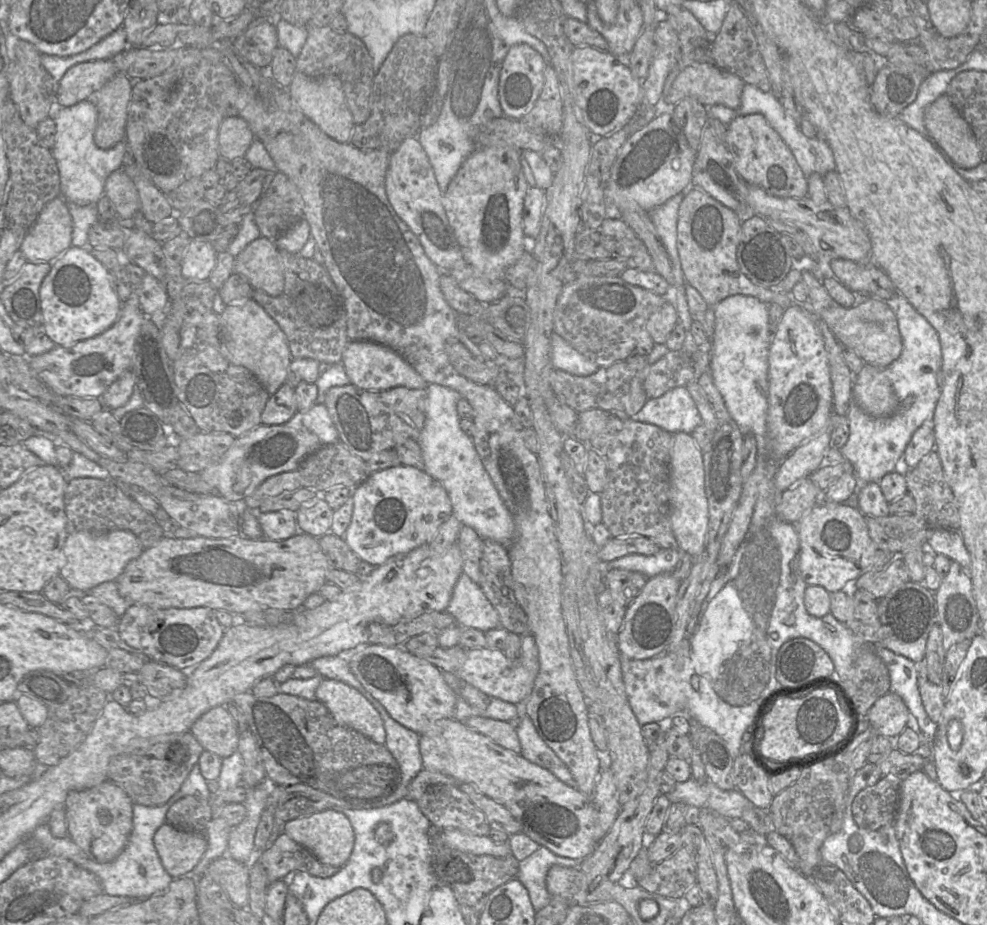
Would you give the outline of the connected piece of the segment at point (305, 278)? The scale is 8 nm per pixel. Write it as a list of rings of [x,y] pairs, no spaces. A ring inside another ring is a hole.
[[[278,250],[282,265],[284,288],[279,296],[253,289],[252,299],[278,324],[285,334],[293,359],[313,359],[327,365],[340,364],[342,354],[350,343],[346,329],[344,297],[324,265]]]

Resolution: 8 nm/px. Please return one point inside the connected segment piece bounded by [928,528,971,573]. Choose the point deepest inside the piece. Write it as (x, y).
(948, 542)

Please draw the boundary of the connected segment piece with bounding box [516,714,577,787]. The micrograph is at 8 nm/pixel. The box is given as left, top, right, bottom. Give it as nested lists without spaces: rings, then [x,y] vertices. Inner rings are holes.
[[[526,714],[522,716],[516,731],[521,743],[520,754],[524,758],[551,771],[568,786],[577,787],[577,783],[567,765],[541,738],[529,716]]]

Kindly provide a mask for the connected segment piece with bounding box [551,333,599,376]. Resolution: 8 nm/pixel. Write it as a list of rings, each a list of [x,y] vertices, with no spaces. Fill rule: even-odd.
[[[555,333],[551,336],[551,362],[555,369],[575,376],[589,376],[599,369],[597,364],[584,357]]]

